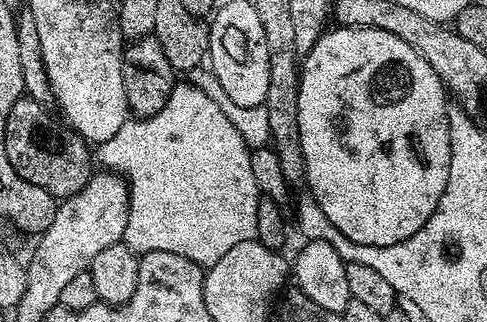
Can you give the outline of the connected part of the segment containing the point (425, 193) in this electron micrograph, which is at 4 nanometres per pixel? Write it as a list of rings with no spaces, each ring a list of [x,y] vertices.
[[[377,28],[333,29],[318,38],[300,68],[298,130],[307,191],[350,242],[394,246],[426,226],[446,190],[450,100],[430,62],[402,38]]]

